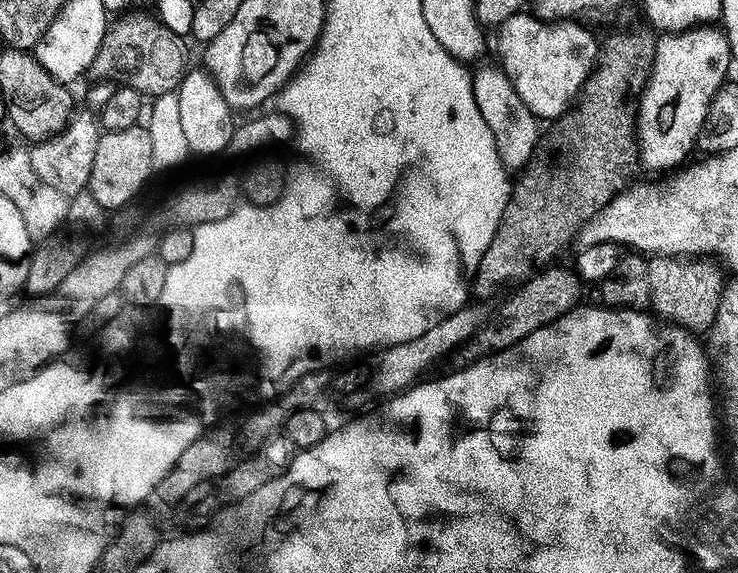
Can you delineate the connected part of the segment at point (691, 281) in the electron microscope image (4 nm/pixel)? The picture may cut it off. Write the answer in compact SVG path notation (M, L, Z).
M661 259L660 264L649 267L650 274L650 312L665 329L674 328L682 332L685 339L703 342L708 337L710 322L714 318L714 310L718 310L722 299L722 291L712 280L707 280L699 271L684 267L679 263Z

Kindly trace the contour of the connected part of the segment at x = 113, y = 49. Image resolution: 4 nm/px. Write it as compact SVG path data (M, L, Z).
M127 2L113 11L106 38L102 38L102 46L98 46L94 58L90 58L76 75L75 87L80 87L79 91L84 94L99 84L112 84L132 87L144 98L173 95L188 64L188 48L183 39L185 37L175 23L160 20L158 9L147 8L144 4L135 8L132 2Z

